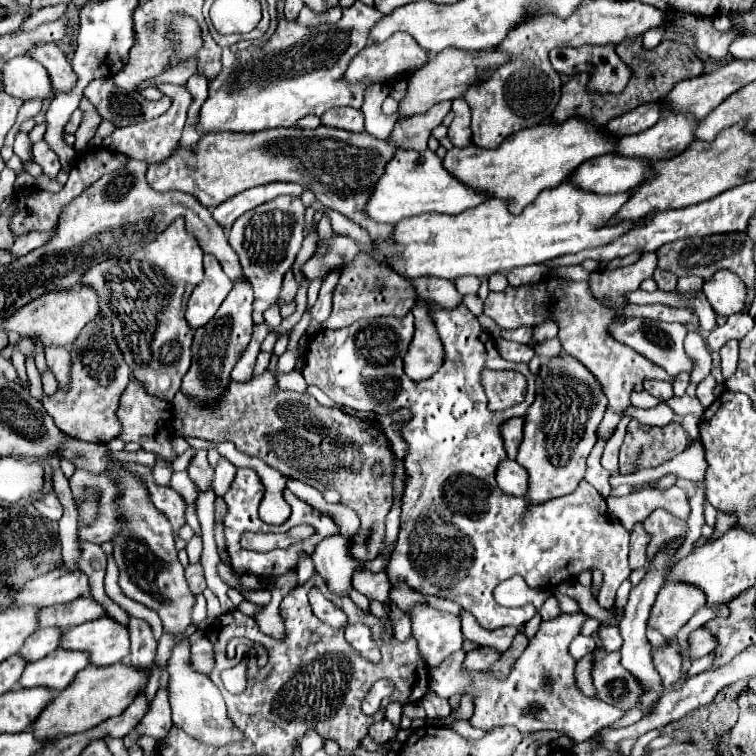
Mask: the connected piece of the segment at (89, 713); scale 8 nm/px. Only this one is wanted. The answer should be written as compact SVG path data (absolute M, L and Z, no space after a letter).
M88 664L78 676L70 682L66 692L60 692L50 700L50 704L40 712L40 716L32 724L32 732L36 740L54 740L60 734L70 736L76 732L86 732L102 724L104 720L122 714L130 702L136 698L140 690L148 684L148 670L136 670L130 664L112 664L112 666L94 666Z

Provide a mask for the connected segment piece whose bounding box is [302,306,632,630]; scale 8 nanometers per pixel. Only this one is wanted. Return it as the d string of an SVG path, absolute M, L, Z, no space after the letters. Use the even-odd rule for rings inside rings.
M430 306L430 312L434 316L438 334L444 342L446 356L444 356L442 368L428 380L414 382L404 374L404 368L402 368L402 360L414 336L412 314L406 314L404 318L380 316L380 318L360 320L358 332L348 332L350 328L334 332L330 346L324 344L326 332L314 334L314 338L310 338L308 342L304 368L302 368L302 376L306 378L308 384L318 386L328 398L342 404L344 408L370 410L376 414L384 414L396 408L410 408L414 412L414 418L402 428L402 438L406 440L410 448L410 454L404 460L404 468L412 478L404 490L400 536L392 552L392 560L388 564L390 584L392 586L408 584L414 592L452 600L460 604L464 610L468 610L482 628L496 630L496 628L510 626L510 624L526 624L532 618L530 604L522 608L506 608L506 606L496 604L494 588L500 582L520 574L530 588L544 588L548 584L556 586L558 582L576 578L584 570L602 568L603 587L600 595L603 594L603 597L599 597L597 602L603 608L611 609L616 590L632 572L628 566L628 536L630 534L620 524L610 524L608 512L606 512L606 500L600 496L600 492L594 486L590 486L586 480L582 480L576 492L568 496L548 500L542 506L526 506L523 497L508 496L496 484L496 478L494 478L496 468L500 460L506 458L500 426L514 416L524 418L528 406L534 402L534 396L536 396L534 376L528 370L528 364L516 364L516 362L504 360L496 350L494 338L488 336L480 328L476 316L472 316L468 308L458 306L446 312L446 310ZM482 368L522 372L528 380L526 400L508 410L490 412L486 406L488 402L486 394L480 384Z

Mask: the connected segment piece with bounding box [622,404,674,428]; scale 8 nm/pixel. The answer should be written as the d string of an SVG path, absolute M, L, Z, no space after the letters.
M658 404L656 408L650 408L650 410L642 410L642 408L636 408L636 406L628 406L622 416L638 418L646 426L660 426L660 428L674 420L674 412L666 404Z

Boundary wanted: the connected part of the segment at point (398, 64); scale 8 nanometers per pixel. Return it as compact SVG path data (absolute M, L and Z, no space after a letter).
M402 32L390 36L390 40L382 42L382 44L368 44L362 52L358 52L346 74L342 76L344 82L348 84L358 84L358 82L384 82L384 80L390 80L402 72L412 72L416 68L422 68L424 64L428 62L428 52L418 48L416 40L412 36L406 36Z

